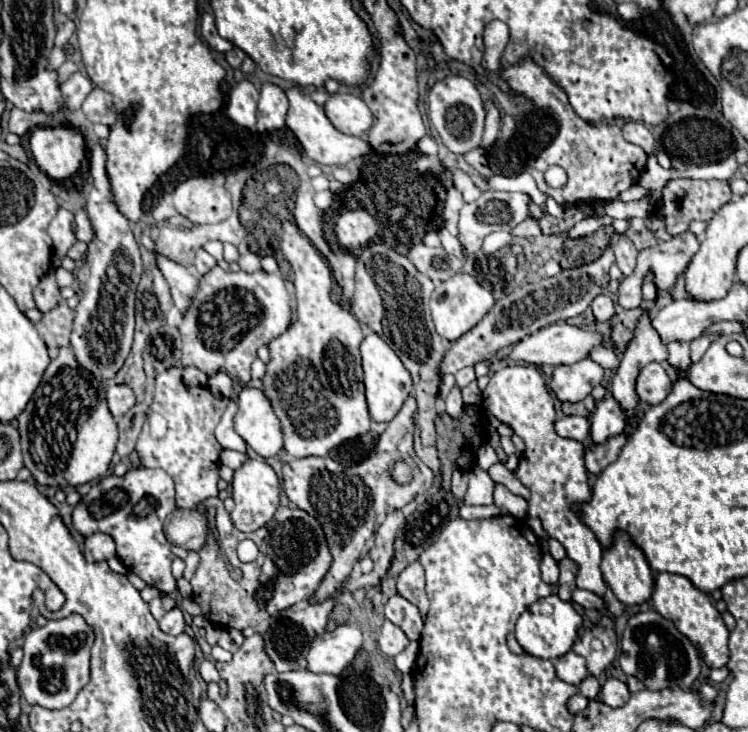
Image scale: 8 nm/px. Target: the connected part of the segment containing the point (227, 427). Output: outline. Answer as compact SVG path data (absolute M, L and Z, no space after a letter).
M231 401L229 407L227 407L227 411L223 413L217 429L215 429L215 437L217 437L217 441L221 443L223 449L233 449L233 451L245 453L247 443L235 433L235 427L233 427L235 413L237 413L237 405L235 405L235 401Z

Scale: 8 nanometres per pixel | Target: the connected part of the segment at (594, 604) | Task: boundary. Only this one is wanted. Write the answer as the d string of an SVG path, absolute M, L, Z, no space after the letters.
M583 589L573 591L573 603L581 605L585 609L597 609L597 611L605 609L605 601L599 595L595 595L591 591L583 591Z

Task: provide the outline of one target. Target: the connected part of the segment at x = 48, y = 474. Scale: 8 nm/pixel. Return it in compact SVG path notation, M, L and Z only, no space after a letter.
M63 347L57 359L49 363L39 389L35 389L17 421L25 467L39 485L69 489L107 473L119 437L117 423L107 409L103 385L75 361L69 347Z

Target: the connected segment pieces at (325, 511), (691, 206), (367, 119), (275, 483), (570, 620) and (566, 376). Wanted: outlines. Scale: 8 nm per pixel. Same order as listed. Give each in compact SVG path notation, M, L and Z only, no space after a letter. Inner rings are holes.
M409 397L401 411L391 419L387 429L379 435L375 449L369 457L353 467L345 467L343 463L333 461L331 457L303 457L293 459L283 465L283 489L299 509L313 515L327 539L327 547L331 551L333 563L323 577L319 589L313 593L309 601L325 601L327 597L335 597L339 589L347 583L353 573L355 563L363 557L367 541L373 537L377 521L383 521L383 513L405 507L417 493L425 493L433 485L433 471L419 463L413 451L413 413L417 405L415 399ZM397 461L409 461L413 465L413 483L411 485L395 485L387 475L389 467ZM311 477L313 477L313 505L311 505Z
M671 179L663 187L663 197L657 203L657 217L665 221L667 233L679 235L689 229L691 221L709 221L727 201L731 201L731 189L727 181L697 181L697 179Z
M351 93L331 95L325 103L325 115L345 135L365 135L373 125L371 109Z
M249 459L241 469L235 471L235 479L231 483L231 497L235 501L231 519L235 527L245 533L263 527L275 515L279 507L279 495L281 495L281 483L277 473L271 469L271 465L267 465L265 461Z
M557 595L551 597L543 597L539 599L535 605L531 605L517 621L515 627L515 637L519 641L519 645L541 659L553 659L553 657L561 657L565 655L573 643L579 637L579 629L583 627L583 619L581 615L575 611L571 601L561 601Z
M579 361L575 365L559 365L551 377L551 391L559 401L583 401L595 385L603 381L605 369L595 361Z

